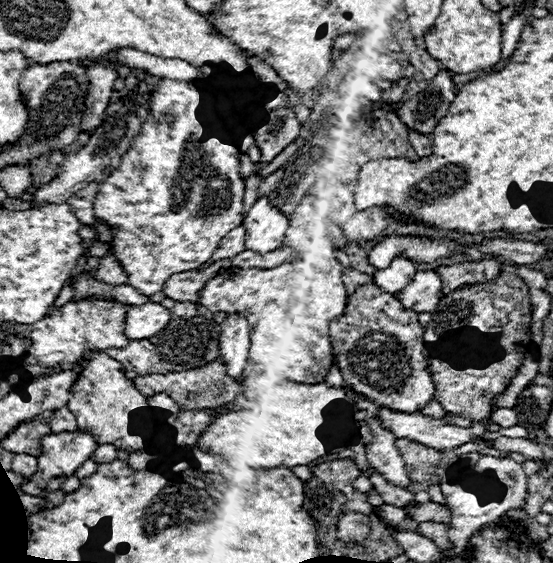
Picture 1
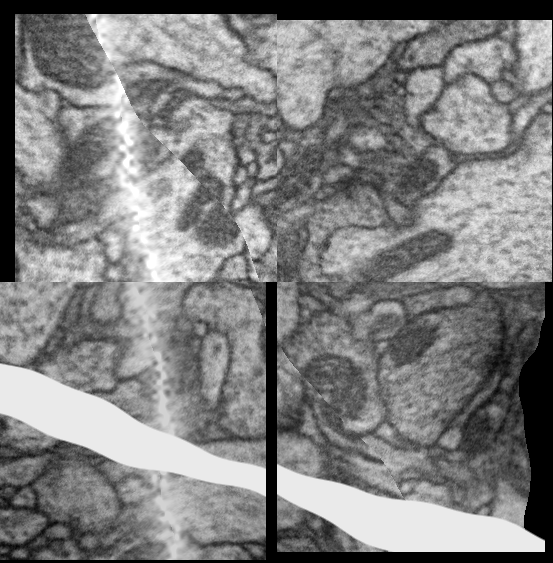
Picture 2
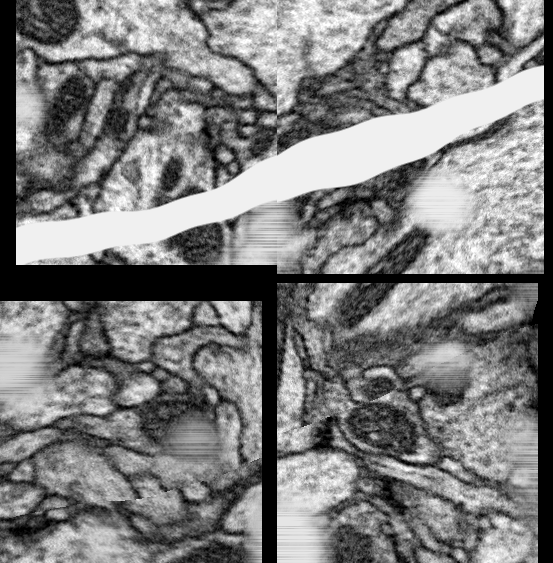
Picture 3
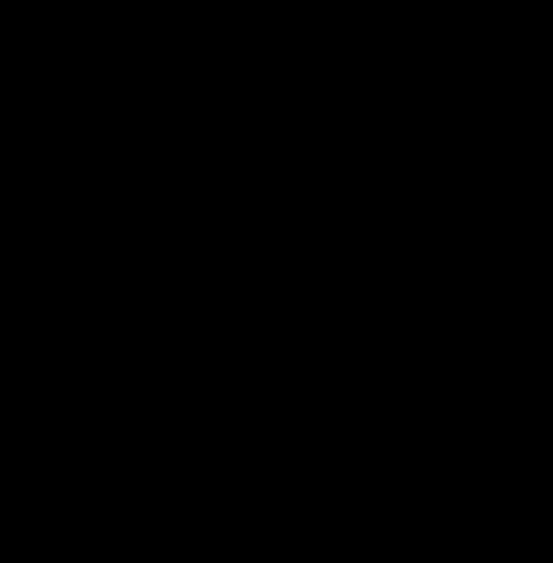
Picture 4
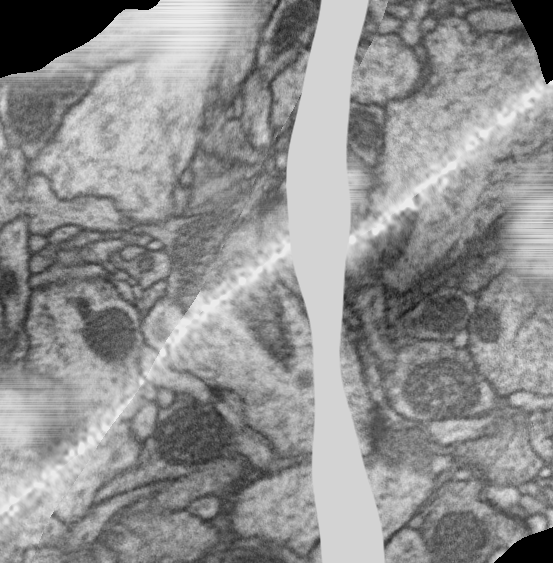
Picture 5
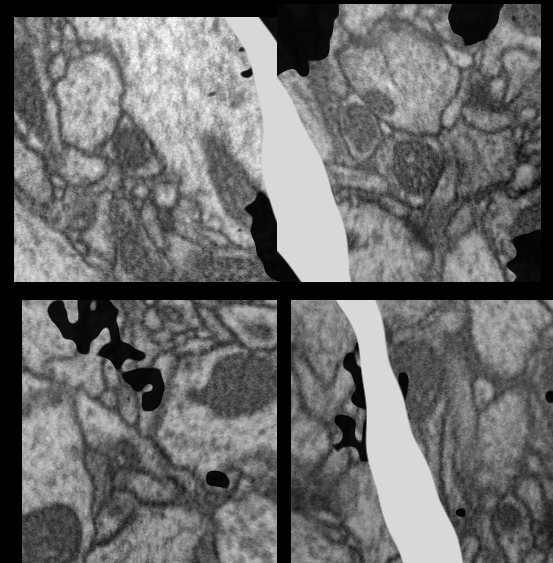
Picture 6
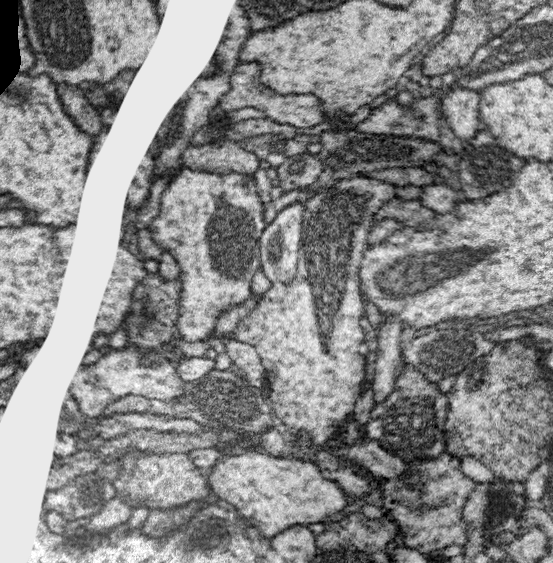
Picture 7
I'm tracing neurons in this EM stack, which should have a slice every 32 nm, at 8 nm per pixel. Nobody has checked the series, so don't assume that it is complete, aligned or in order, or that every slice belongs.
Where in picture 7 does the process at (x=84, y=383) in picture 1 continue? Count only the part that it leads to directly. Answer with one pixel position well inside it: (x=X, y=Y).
(x=163, y=482)

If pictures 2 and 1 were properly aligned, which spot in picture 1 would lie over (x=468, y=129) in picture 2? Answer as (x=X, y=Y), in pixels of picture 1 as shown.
(x=465, y=45)

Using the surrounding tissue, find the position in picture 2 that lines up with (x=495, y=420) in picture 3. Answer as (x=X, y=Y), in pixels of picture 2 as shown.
(x=444, y=378)

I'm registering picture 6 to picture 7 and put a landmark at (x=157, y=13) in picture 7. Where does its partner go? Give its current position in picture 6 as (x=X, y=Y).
(x=28, y=414)

